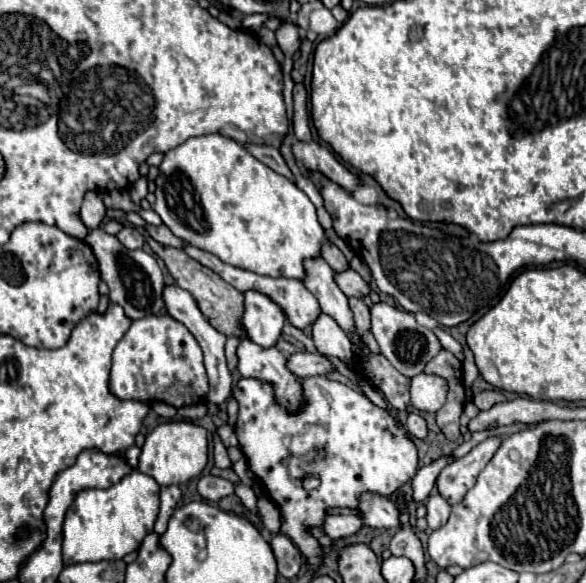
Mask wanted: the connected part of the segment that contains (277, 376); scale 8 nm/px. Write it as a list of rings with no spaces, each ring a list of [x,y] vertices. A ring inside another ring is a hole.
[[[240,321],[238,335],[238,371],[242,377],[256,377],[268,381],[276,389],[276,399],[290,409],[298,409],[302,405],[302,389],[300,379],[292,375],[286,367],[286,357],[276,347],[258,347],[248,335],[246,327]]]

